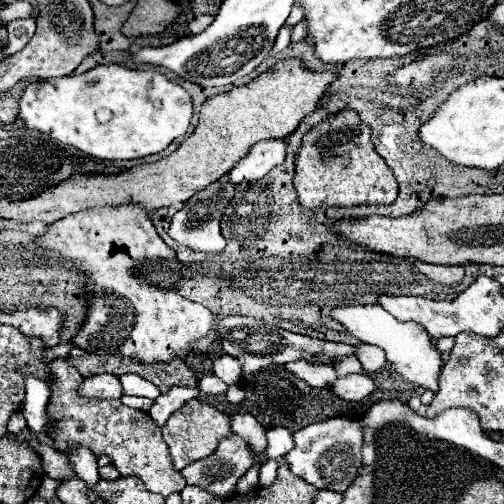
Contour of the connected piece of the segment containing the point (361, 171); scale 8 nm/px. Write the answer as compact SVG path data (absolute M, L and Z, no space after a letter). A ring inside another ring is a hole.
M342 110L316 124L304 138L296 156L294 188L302 208L352 208L362 204L388 206L398 196L398 184L392 170L374 150L370 128L360 122L354 110Z

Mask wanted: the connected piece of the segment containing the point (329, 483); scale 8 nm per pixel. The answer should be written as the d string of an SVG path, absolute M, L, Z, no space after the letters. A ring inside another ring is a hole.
M332 418L328 422L310 424L294 434L294 450L286 454L290 470L302 476L320 490L346 492L354 478L358 476L358 466L362 466L362 428L358 422L348 418Z

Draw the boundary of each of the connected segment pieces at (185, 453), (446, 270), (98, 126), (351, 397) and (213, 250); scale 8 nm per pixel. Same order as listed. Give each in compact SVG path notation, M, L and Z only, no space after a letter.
M198 398L186 402L184 408L176 410L170 416L170 420L162 426L162 430L164 430L164 438L168 442L168 448L170 448L170 454L172 454L172 464L174 464L176 470L182 470L184 466L188 466L188 462L210 456L218 448L222 438L232 436L230 416L216 410L208 402L200 402Z
M416 260L416 268L430 280L446 286L460 284L460 280L464 278L464 266L440 266L440 264L428 264Z
M110 64L96 66L80 76L48 78L28 84L20 96L18 118L26 128L38 130L50 138L60 140L62 144L74 146L86 156L98 160L130 160L158 154L172 140L184 136L192 118L192 98L182 86L170 82L156 70L130 70L126 66Z
M348 374L336 378L332 390L346 402L360 402L374 390L374 382L366 374Z
M226 174L226 182L220 184L212 182L210 186L206 186L204 190L196 192L188 202L184 202L184 206L172 216L172 226L168 230L170 238L178 244L184 244L186 248L198 250L198 252L210 252L210 254L222 254L226 248L226 240L220 234L220 220L224 216L224 210L228 208L230 200L236 194L236 186L228 180Z

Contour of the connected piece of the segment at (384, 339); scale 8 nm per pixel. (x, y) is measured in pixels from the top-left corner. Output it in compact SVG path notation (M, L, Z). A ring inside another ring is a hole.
M380 304L336 308L332 312L332 318L336 318L352 336L360 338L366 344L374 344L374 346L382 348L386 352L386 360L392 364L394 372L400 378L404 378L408 382L416 382L418 386L422 386L422 388L426 388L426 390L430 390L434 394L438 392L442 356L436 350L430 336L424 332L424 328L420 328L420 324L400 322L390 312L386 312Z

